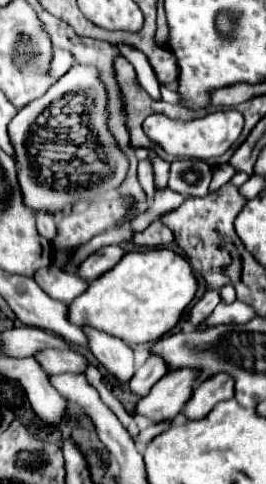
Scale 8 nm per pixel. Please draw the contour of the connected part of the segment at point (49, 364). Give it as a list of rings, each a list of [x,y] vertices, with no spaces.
[[[43,348],[35,352],[35,360],[47,374],[61,374],[61,372],[83,372],[87,360],[73,352],[73,350],[57,350],[57,348]]]

